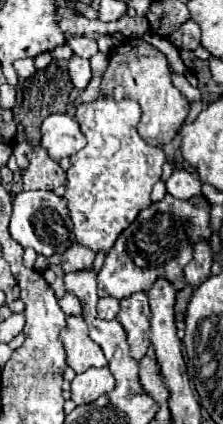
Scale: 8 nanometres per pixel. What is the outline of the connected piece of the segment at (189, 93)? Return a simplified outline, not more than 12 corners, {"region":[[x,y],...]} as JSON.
{"region":[[172,74],[174,86],[188,102],[200,100],[200,90],[184,76]]}

